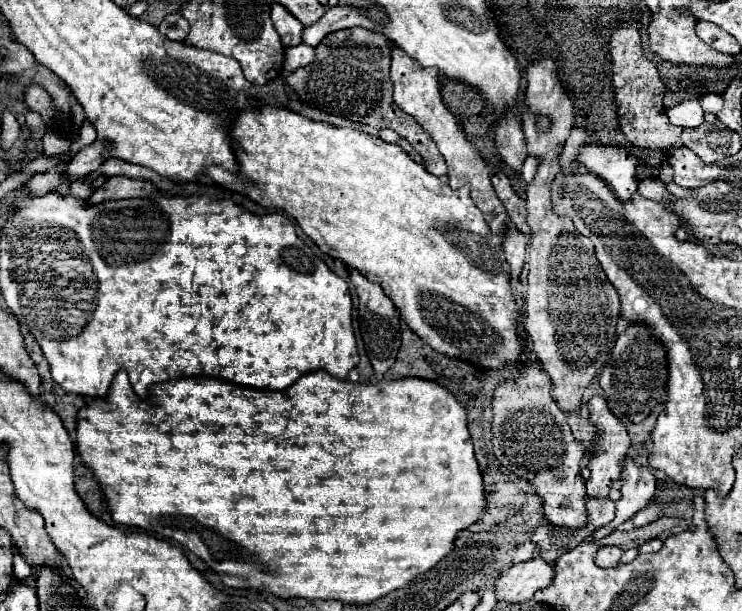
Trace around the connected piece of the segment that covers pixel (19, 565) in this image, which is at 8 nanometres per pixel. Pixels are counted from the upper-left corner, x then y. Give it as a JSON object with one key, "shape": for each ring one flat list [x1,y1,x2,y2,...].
{"shape":[[15,548,13,550,15,552,15,562,13,562,13,574,17,576,17,578,21,578,21,580,25,580,27,576,31,576,31,566,25,562,25,556]]}

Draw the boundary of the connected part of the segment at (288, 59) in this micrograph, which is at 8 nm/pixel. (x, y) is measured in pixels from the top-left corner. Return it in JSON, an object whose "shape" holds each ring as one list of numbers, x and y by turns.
{"shape":[[299,44,299,46,287,48,285,50,285,66,283,66,283,72,291,72,295,68,307,66,309,62,313,62,313,58,315,58,315,48,311,48,311,46]]}

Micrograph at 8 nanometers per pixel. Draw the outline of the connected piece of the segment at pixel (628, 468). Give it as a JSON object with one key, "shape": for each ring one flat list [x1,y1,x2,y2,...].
{"shape":[[627,458,627,464,625,464,625,470,621,472,621,480,623,480,623,488,621,488,623,496,621,496,621,500,615,502,615,508,617,508,615,518,609,526,603,526,593,534,595,540,615,532,621,522,627,522,641,508,645,508,651,502,653,494,655,494,655,486,657,486,655,476,647,468,637,466,629,458]]}

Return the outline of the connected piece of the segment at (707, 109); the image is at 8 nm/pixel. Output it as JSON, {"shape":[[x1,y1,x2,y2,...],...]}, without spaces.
{"shape":[[703,94,699,98,699,104,701,104,701,108,703,108,705,114,717,116,723,110,723,104,725,102,723,102,723,96,721,94]]}

